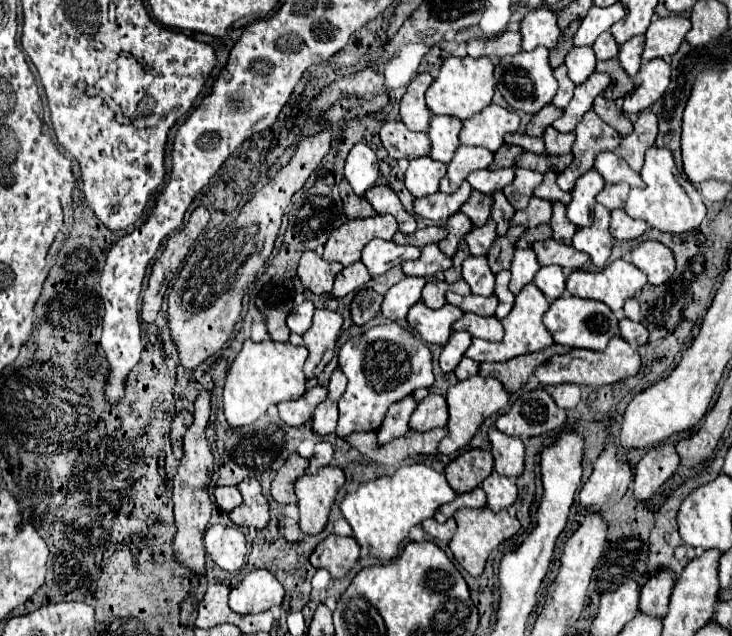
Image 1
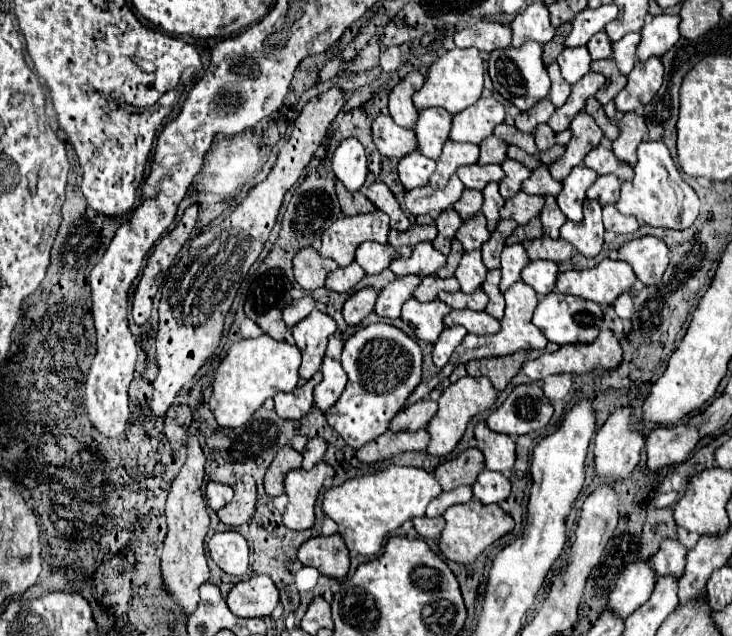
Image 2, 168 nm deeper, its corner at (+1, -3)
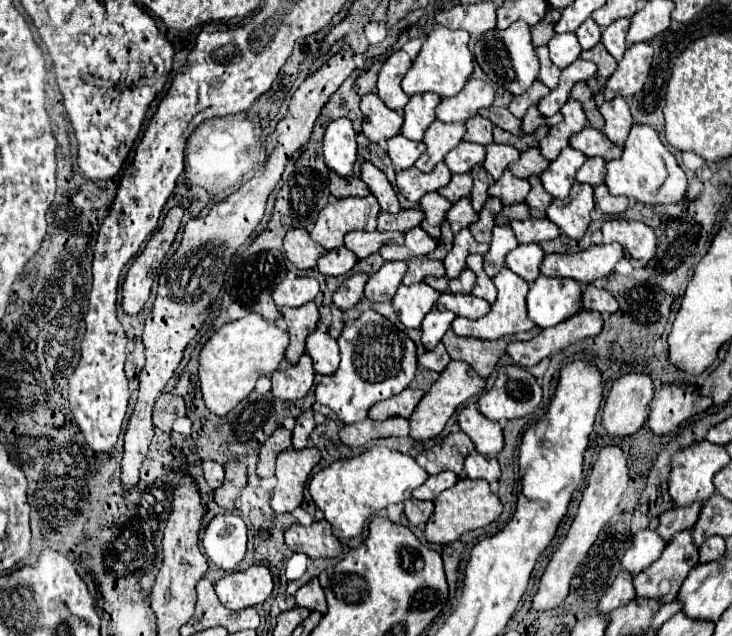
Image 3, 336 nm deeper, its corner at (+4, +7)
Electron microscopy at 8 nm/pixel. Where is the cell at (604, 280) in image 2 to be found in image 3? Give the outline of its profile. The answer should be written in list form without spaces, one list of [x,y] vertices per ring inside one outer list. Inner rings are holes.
[[[618,243],[590,245],[578,253],[546,253],[540,273],[546,277],[572,277],[588,285],[596,279],[606,279],[622,257],[624,249]]]

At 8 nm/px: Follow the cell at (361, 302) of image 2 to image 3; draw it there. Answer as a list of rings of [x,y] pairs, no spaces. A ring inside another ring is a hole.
[[[358,271],[354,275],[350,275],[336,291],[334,291],[334,303],[338,309],[346,311],[350,307],[354,307],[362,297],[364,297],[364,285],[366,285],[368,273]]]

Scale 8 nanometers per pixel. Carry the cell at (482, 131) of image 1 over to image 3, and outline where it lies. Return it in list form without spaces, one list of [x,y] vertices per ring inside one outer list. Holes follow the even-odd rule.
[[[472,79],[466,87],[454,97],[442,97],[436,109],[436,119],[444,123],[454,121],[468,121],[470,117],[478,115],[480,107],[490,107],[494,101],[494,89],[488,81]]]

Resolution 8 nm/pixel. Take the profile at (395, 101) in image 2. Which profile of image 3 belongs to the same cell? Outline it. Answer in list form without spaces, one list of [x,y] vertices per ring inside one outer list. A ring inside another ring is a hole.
[[[400,49],[386,59],[386,63],[378,73],[378,95],[392,111],[400,111],[408,101],[408,95],[402,91],[400,83],[404,73],[410,69],[410,65],[412,59]]]

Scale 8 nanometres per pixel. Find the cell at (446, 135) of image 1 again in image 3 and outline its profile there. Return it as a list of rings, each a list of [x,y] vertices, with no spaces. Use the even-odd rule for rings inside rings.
[[[418,93],[410,97],[410,101],[404,105],[404,123],[400,133],[412,141],[422,141],[424,131],[428,125],[436,119],[434,107],[440,103],[440,97],[436,93]]]

